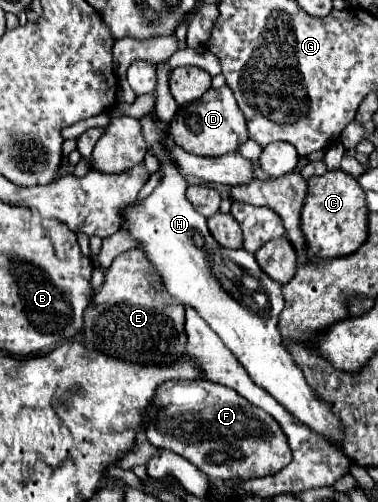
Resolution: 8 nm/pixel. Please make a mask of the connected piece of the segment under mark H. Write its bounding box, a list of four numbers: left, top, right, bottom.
[124,113,344,451]

